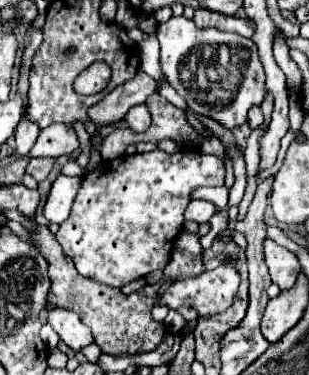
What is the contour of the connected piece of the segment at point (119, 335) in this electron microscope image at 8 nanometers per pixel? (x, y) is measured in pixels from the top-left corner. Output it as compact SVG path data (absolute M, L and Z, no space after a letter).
M37 226L29 230L29 242L45 256L49 264L51 290L47 294L47 306L51 308L67 308L79 314L81 322L85 322L93 330L95 344L103 354L111 356L133 356L155 350L165 334L165 326L157 324L151 316L151 308L159 298L161 284L147 284L143 290L125 296L119 288L109 288L99 282L91 282L89 278L79 276L73 262L63 254L59 242L49 232L47 226Z

